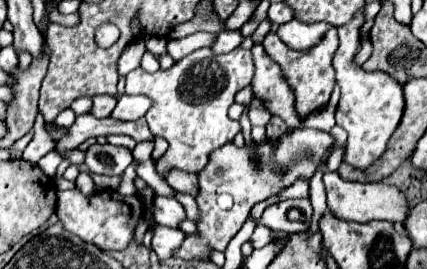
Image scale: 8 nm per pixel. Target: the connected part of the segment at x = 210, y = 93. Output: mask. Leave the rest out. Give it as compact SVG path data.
M236 47L224 55L212 53L212 49L198 49L166 71L148 73L139 67L126 75L128 95L146 95L154 101L152 109L146 113L146 121L150 131L164 137L170 145L164 157L156 163L160 177L170 169L184 169L190 173L202 171L208 163L208 155L234 139L240 131L240 123L228 119L228 107L234 103L234 95L250 85L252 73L252 53Z

